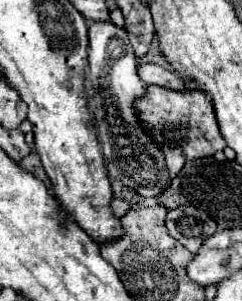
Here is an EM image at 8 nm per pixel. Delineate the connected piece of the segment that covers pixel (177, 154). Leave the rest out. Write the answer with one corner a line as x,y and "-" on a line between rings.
165,145
165,161
169,173
179,173
181,167
185,165
185,153
181,147
169,147

